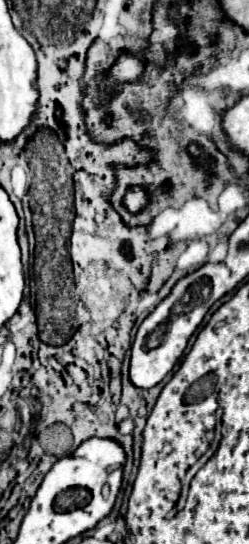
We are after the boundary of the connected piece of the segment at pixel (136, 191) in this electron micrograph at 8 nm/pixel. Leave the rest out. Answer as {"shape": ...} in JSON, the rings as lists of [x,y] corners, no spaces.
{"shape":[[[130,186],[130,188],[126,190],[124,200],[122,200],[124,208],[126,208],[128,212],[132,212],[132,214],[142,212],[142,210],[148,206],[148,202],[150,202],[150,192],[148,192],[144,186]]]}

